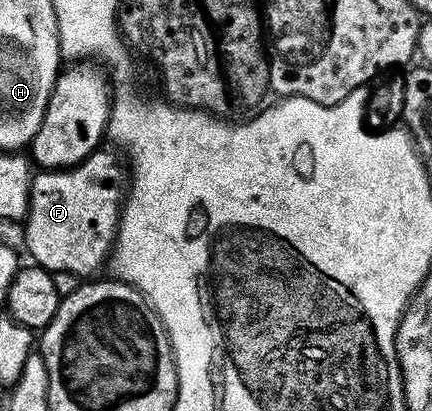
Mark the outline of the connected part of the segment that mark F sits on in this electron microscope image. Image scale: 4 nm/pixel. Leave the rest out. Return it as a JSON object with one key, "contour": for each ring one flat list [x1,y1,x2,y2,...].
{"contour":[[103,151,92,152,71,168,39,170,32,175,23,240,27,243,28,254,35,259,32,261,52,274,72,272,75,276,83,276,79,278,94,277,98,273,95,271,102,264,104,267,113,251,115,233,119,230,119,213,125,199,125,164,118,151]]}

